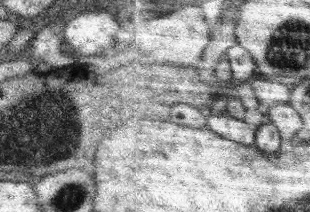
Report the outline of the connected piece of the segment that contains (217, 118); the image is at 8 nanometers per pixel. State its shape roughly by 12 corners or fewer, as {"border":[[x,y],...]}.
{"border":[[209,113],[209,128],[253,145],[259,127],[227,113]]}

